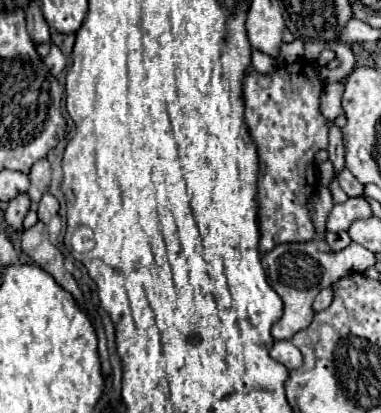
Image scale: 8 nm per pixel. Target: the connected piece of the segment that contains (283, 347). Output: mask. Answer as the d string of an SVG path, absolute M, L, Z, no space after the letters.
M290 339L274 341L270 355L272 355L272 359L280 361L286 369L298 369L302 365L302 353L298 351L298 347Z

